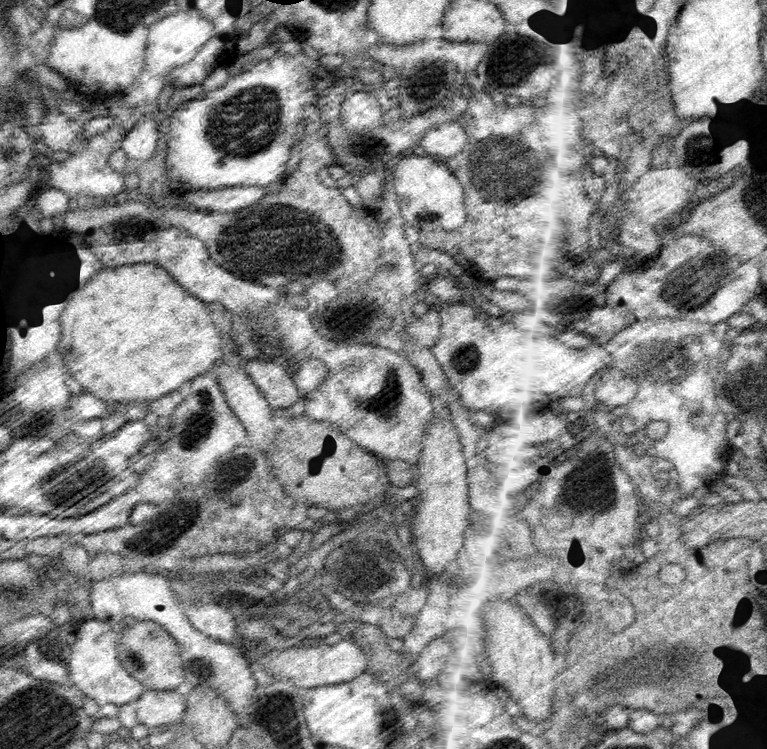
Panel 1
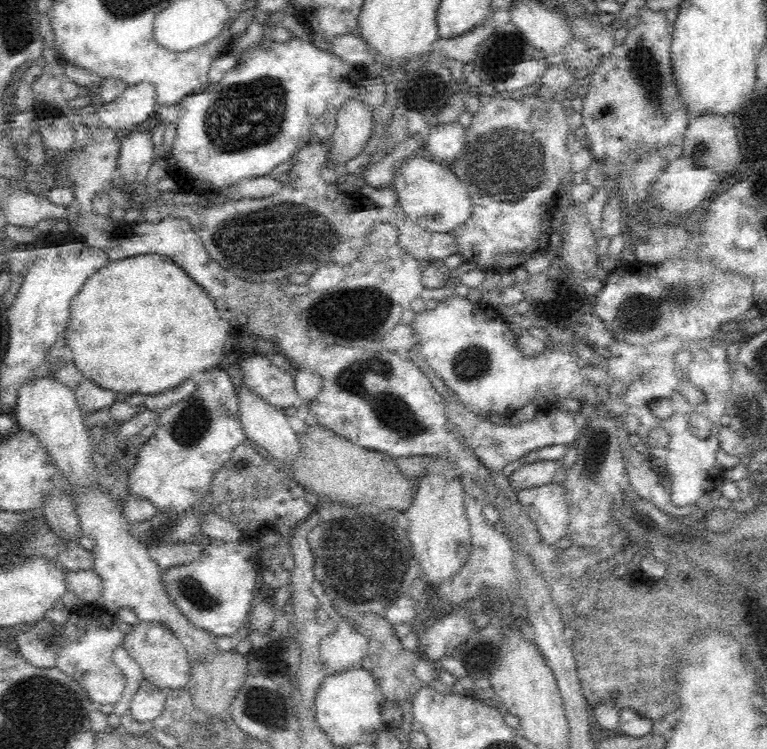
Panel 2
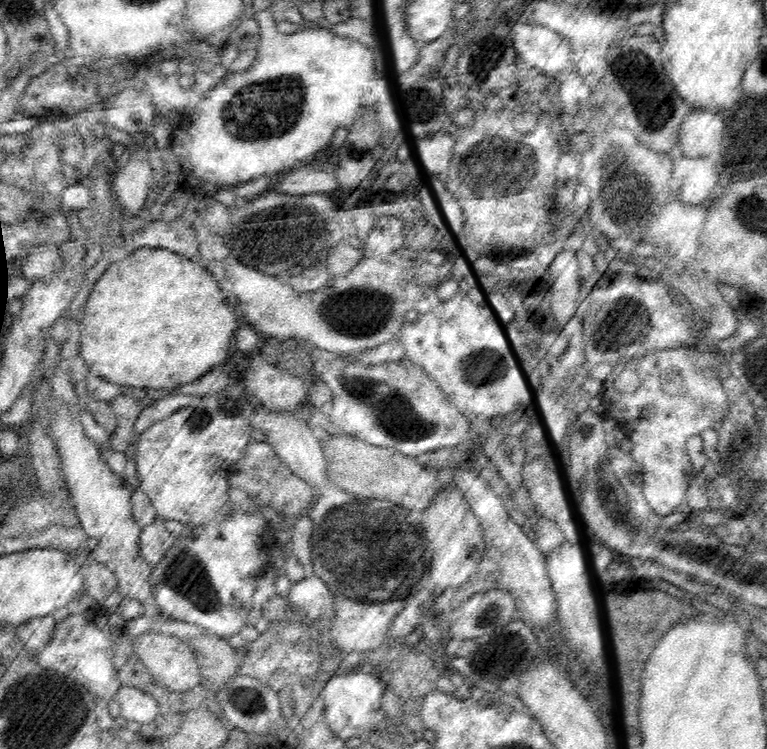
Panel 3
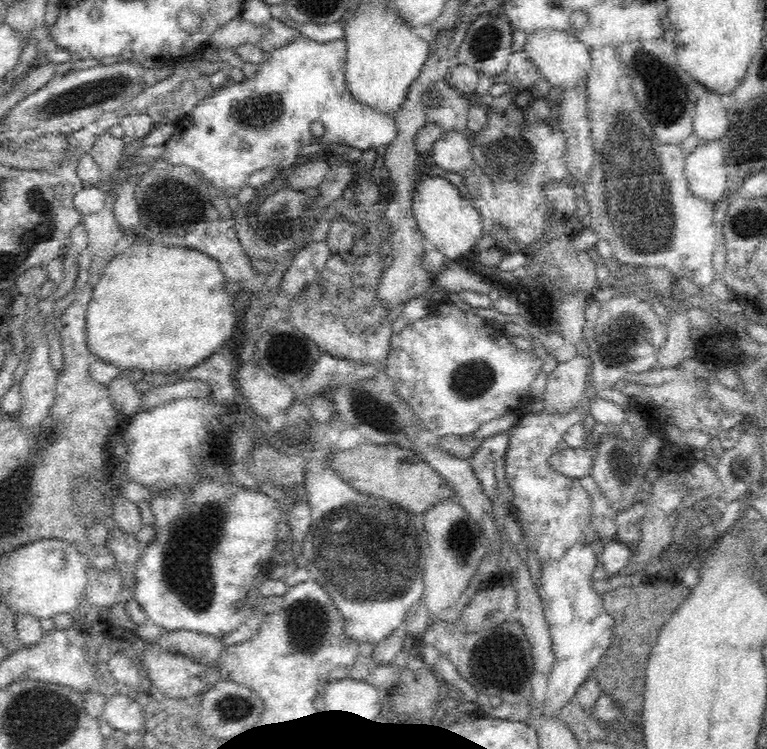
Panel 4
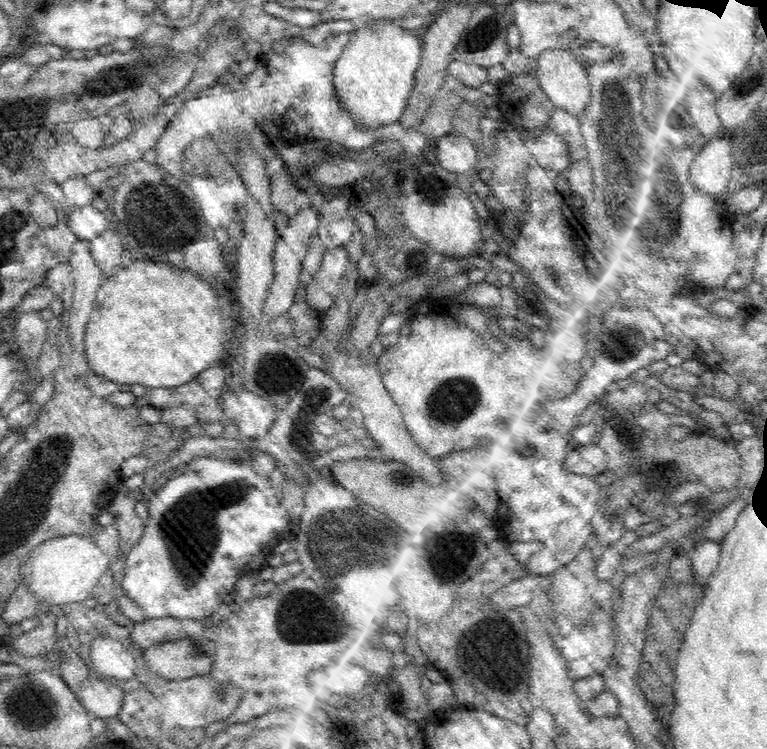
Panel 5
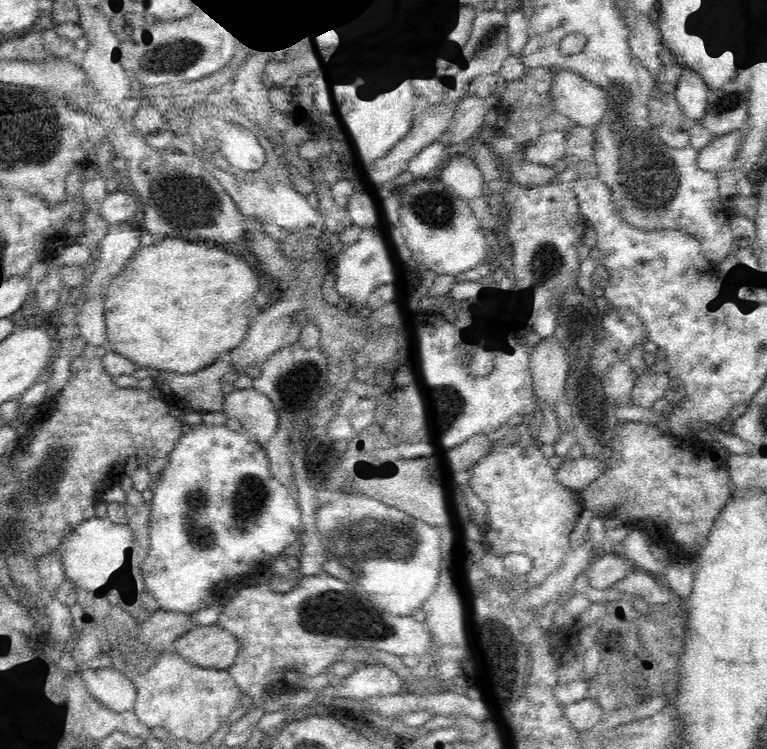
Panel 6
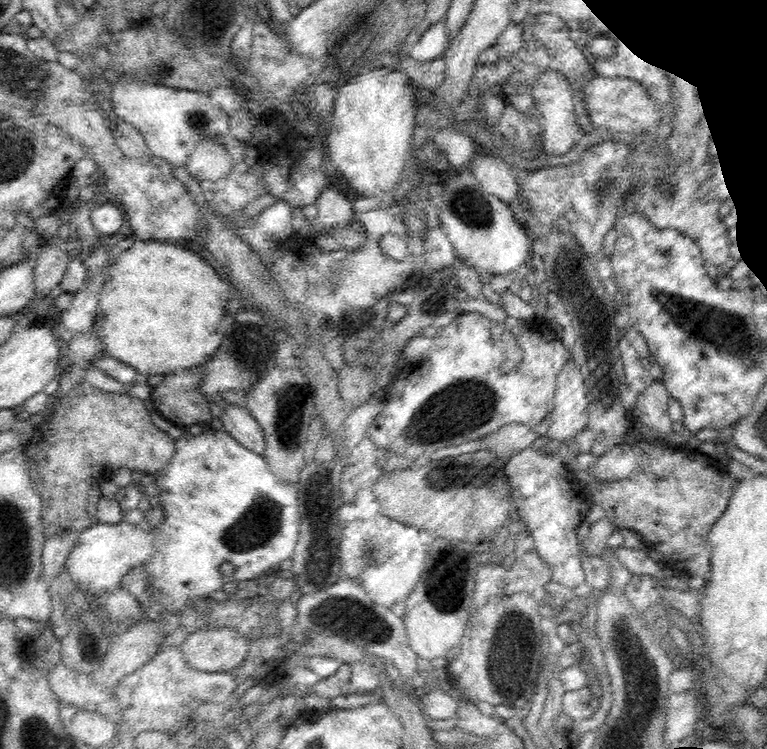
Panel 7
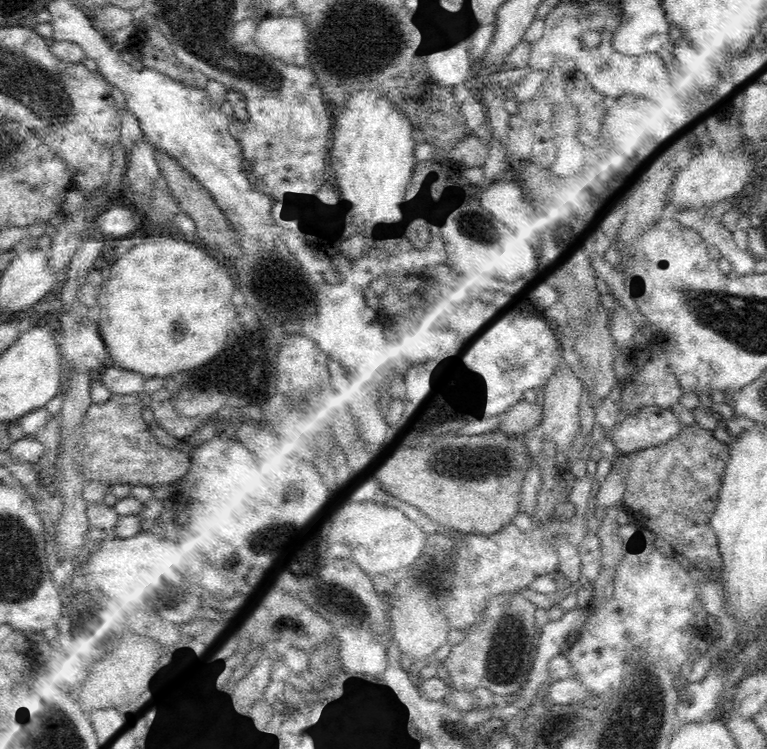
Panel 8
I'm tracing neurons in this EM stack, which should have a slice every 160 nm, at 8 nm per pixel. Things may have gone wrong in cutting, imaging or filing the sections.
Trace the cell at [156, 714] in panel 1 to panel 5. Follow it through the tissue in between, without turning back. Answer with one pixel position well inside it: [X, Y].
[102, 698]

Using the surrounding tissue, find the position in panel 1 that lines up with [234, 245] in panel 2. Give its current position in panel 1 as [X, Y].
[233, 250]

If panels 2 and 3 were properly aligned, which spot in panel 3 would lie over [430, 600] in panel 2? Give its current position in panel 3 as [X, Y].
[442, 596]

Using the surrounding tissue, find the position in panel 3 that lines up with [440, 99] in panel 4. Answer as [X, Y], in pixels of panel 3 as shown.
[432, 109]

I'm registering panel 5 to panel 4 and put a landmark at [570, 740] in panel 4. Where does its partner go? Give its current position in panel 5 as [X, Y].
[572, 741]

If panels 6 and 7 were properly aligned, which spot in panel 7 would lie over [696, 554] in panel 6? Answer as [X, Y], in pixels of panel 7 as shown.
[699, 559]

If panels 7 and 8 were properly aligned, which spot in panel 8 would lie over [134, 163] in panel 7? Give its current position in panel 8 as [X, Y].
[141, 165]

